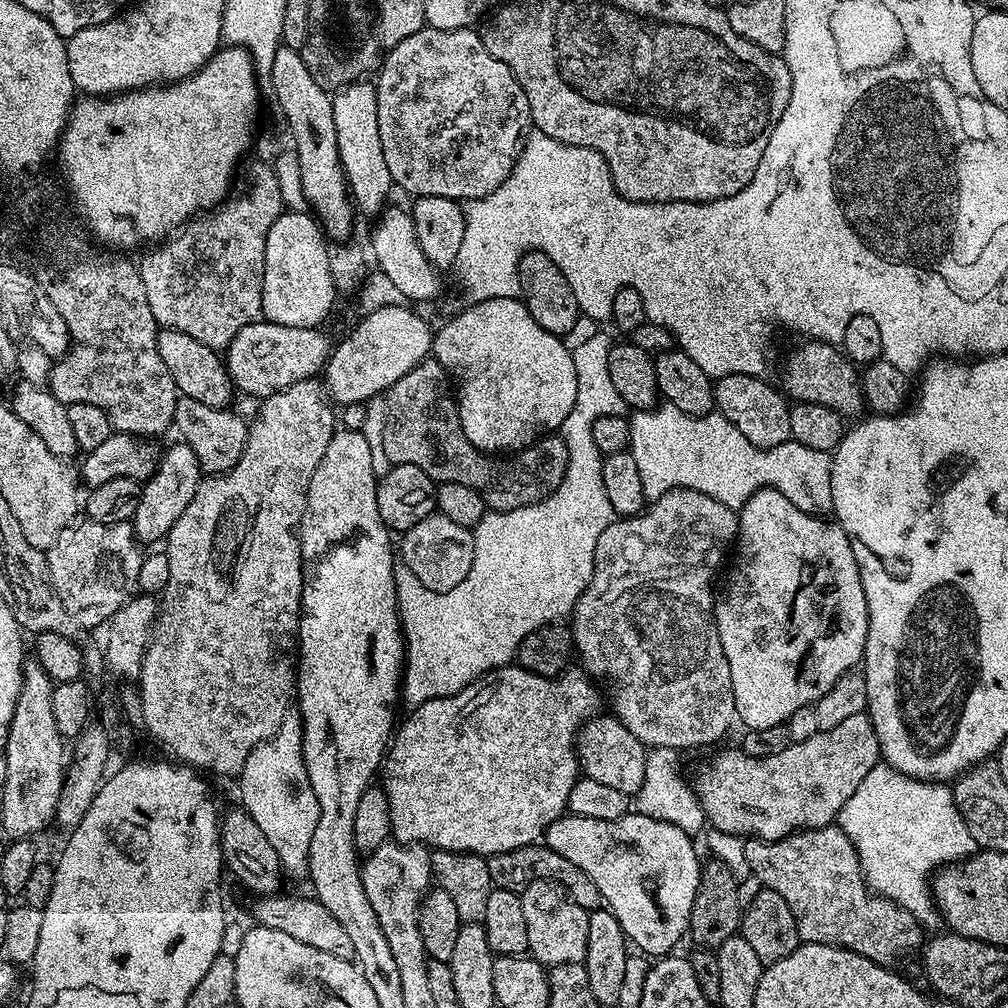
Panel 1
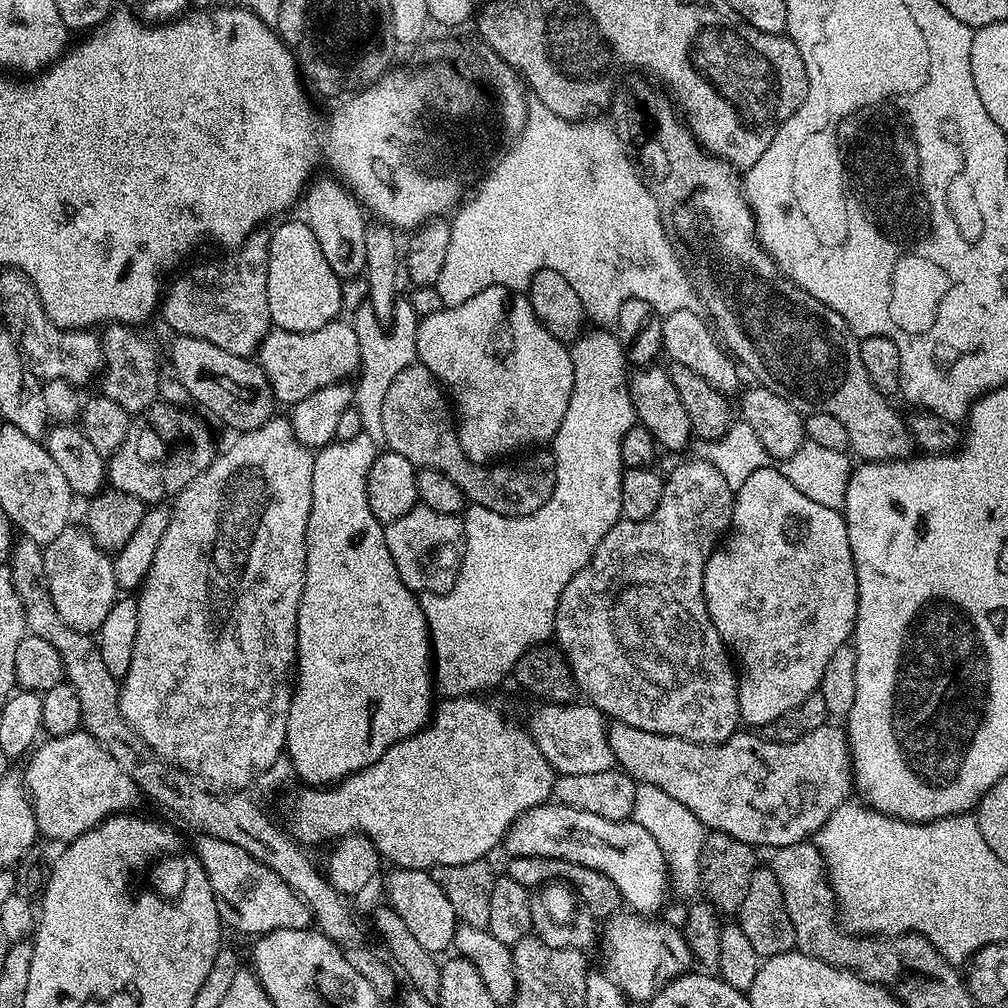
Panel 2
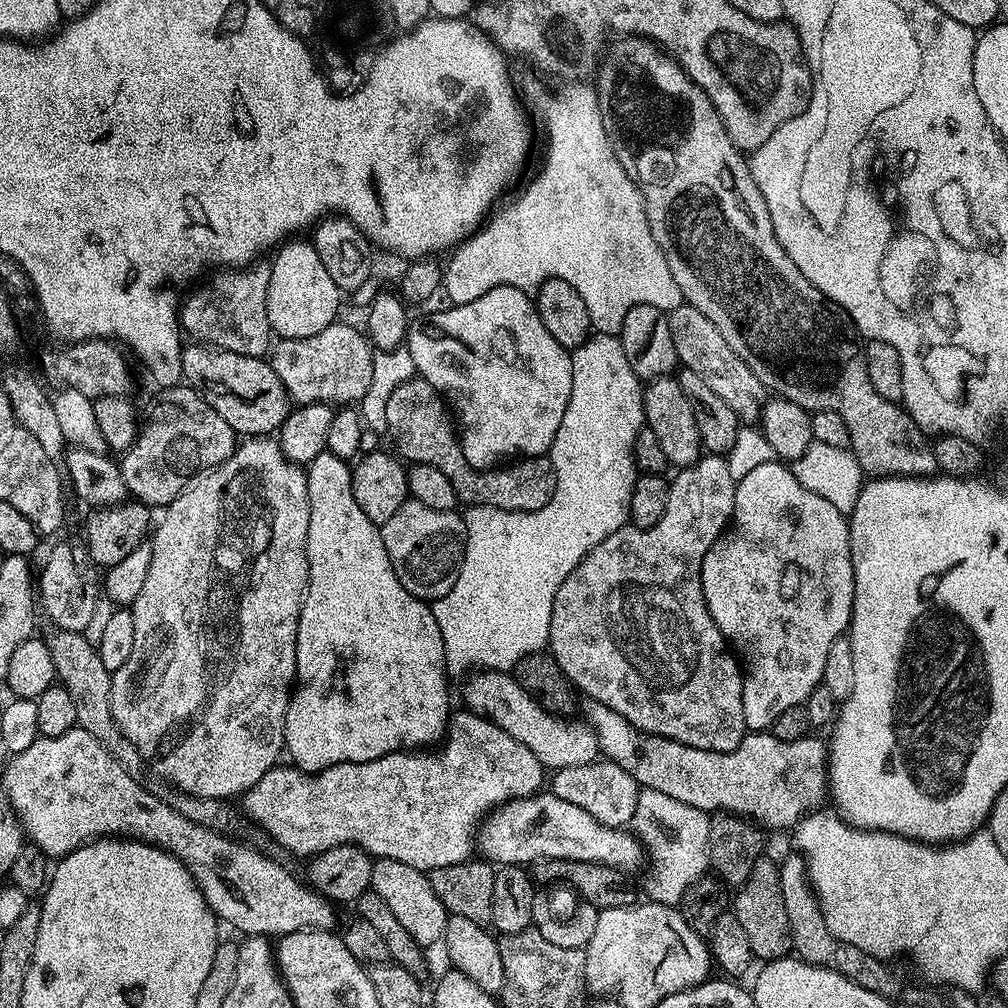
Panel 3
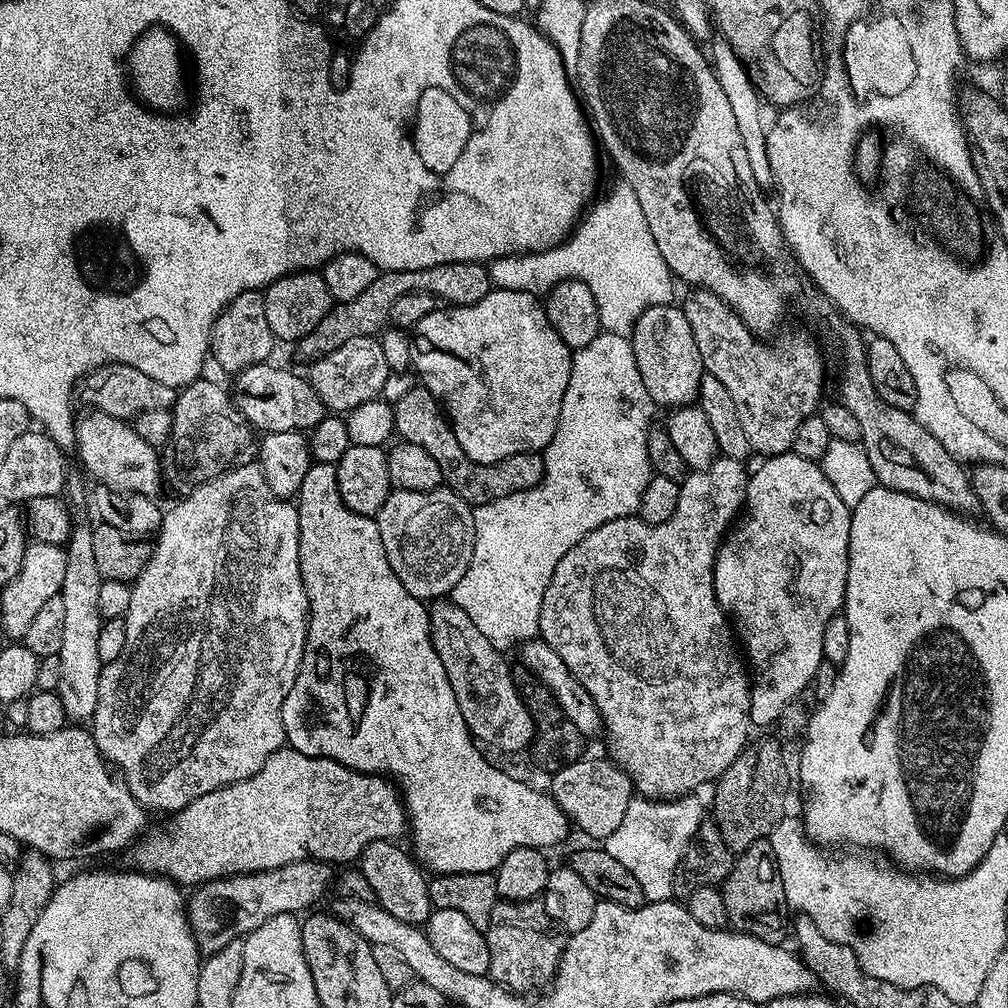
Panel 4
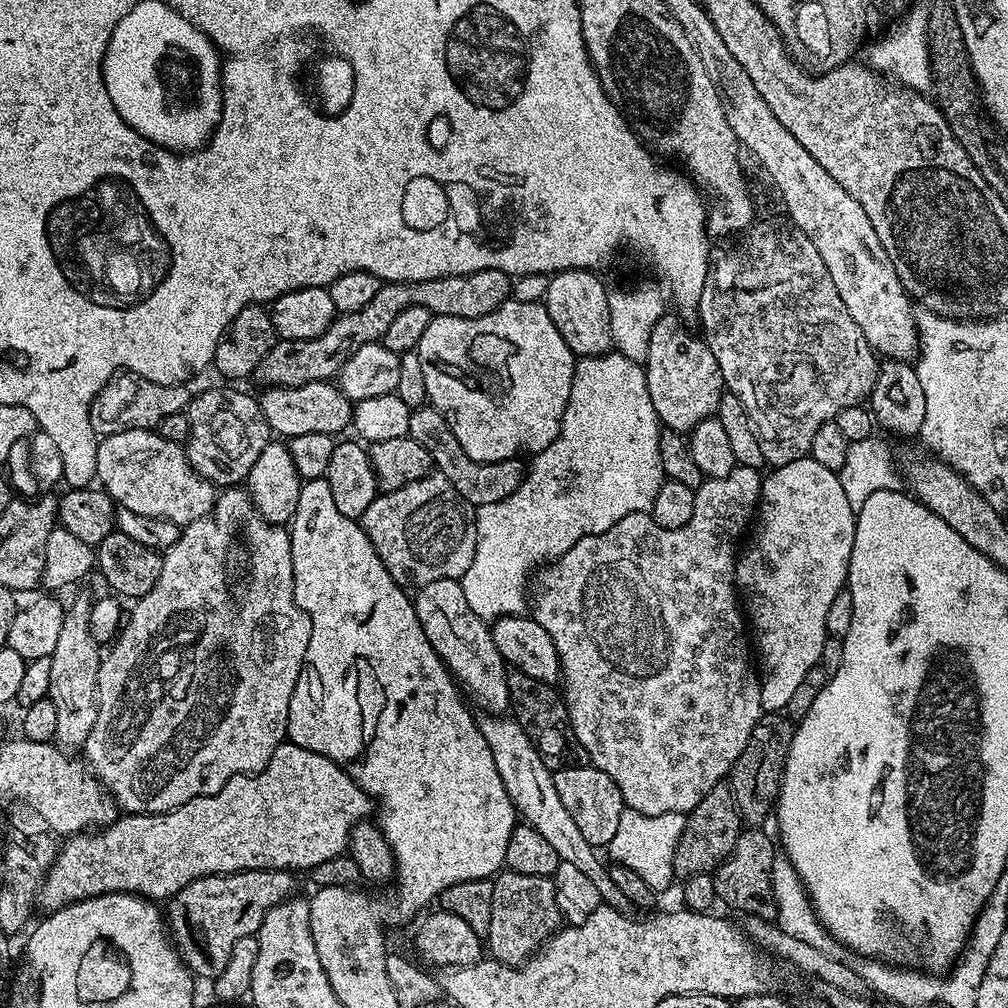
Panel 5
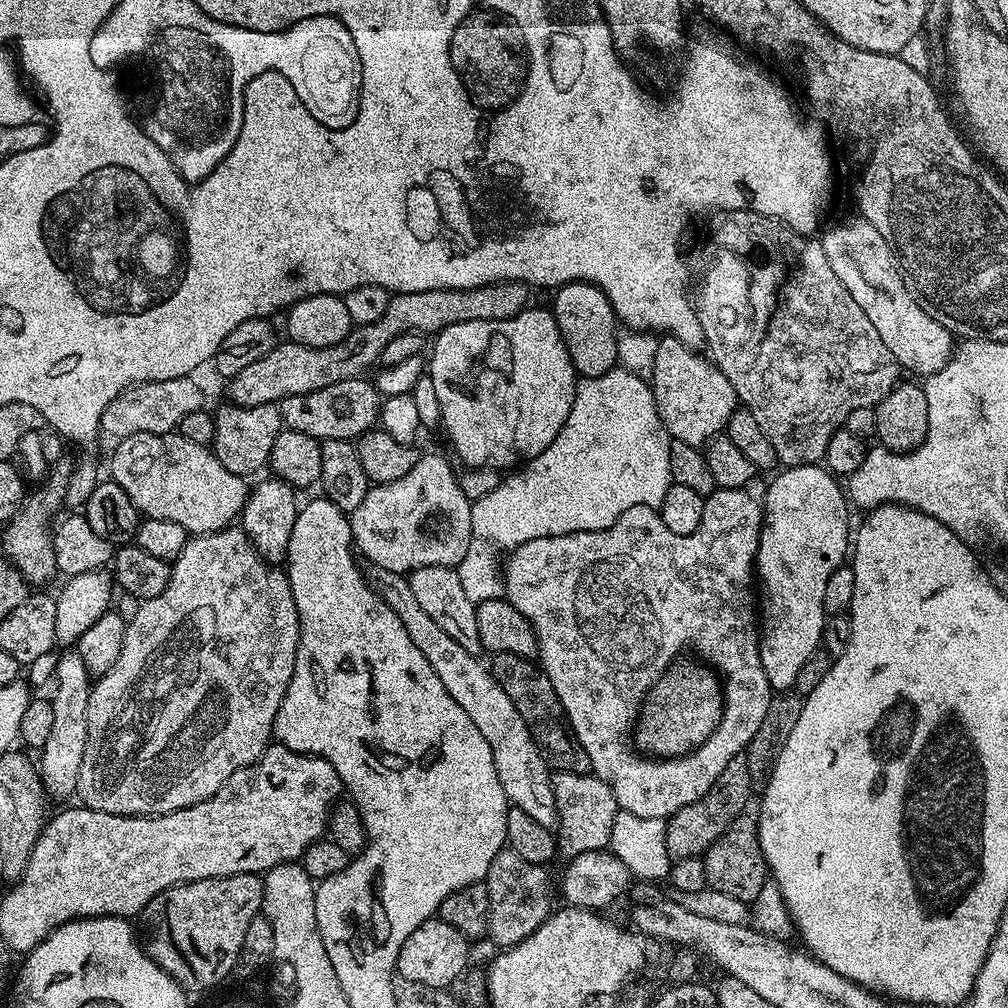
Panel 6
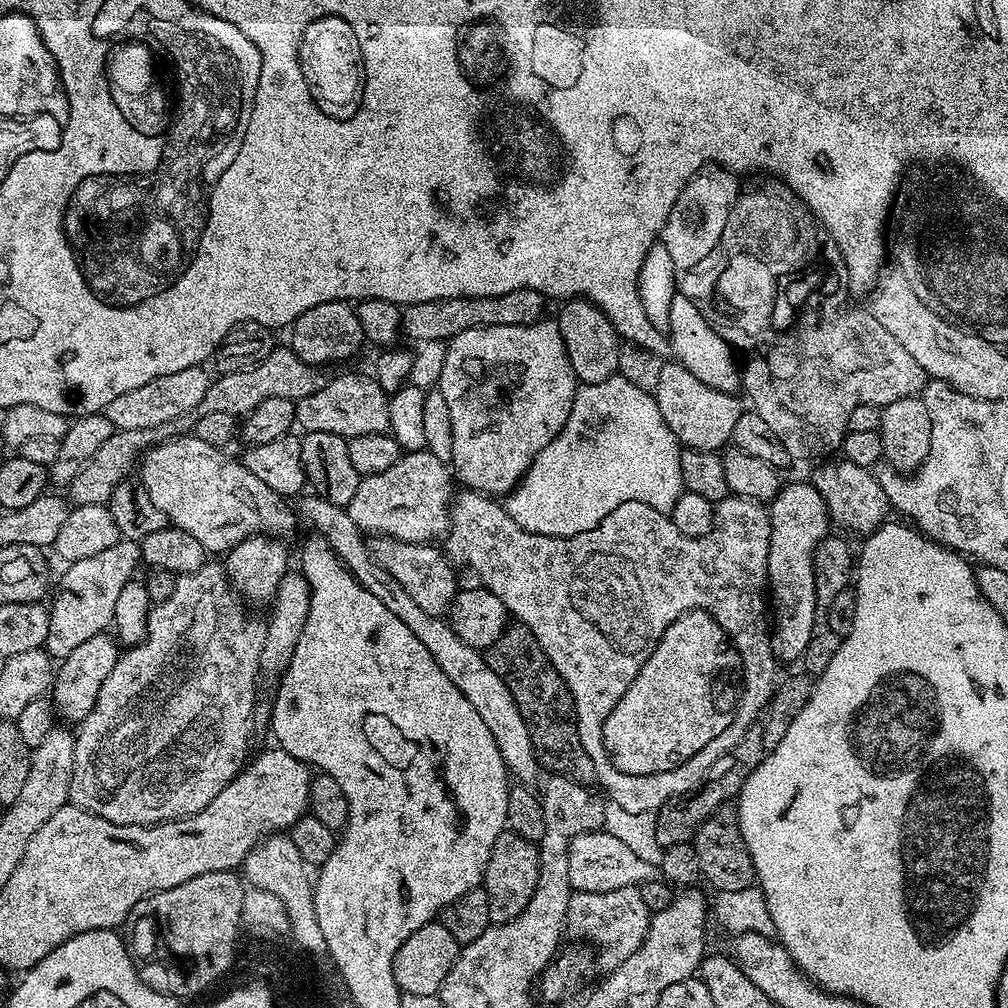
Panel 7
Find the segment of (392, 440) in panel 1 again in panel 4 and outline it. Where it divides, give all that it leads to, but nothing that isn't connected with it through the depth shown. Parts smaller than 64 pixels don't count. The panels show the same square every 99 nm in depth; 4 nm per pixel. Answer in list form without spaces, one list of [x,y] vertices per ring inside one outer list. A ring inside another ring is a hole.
[[[412,387],[408,393],[402,394],[402,398],[395,400],[392,412],[395,435],[400,435],[403,443],[426,450],[426,454],[438,462],[438,470],[442,470],[444,475],[444,484],[467,504],[489,504],[515,492],[528,492],[544,482],[544,458],[539,452],[514,454],[497,464],[479,464],[466,458],[462,446],[458,446],[458,438],[454,438],[454,430],[440,401],[428,388]]]

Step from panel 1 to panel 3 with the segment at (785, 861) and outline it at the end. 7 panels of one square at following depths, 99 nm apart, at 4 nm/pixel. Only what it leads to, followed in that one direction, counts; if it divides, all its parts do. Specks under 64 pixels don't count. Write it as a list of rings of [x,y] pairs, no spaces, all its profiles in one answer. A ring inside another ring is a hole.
[[[785,862],[781,863],[780,877],[782,878],[782,894],[786,902],[786,918],[792,927],[792,947],[795,955],[806,961],[807,964],[813,964],[819,968],[829,968],[831,972],[842,974],[858,986],[871,988],[873,979],[870,977],[869,963],[865,961],[867,954],[849,944],[838,946],[825,935],[824,924],[821,924],[820,916],[817,916],[816,913],[816,905],[809,899],[808,891],[802,887],[796,867]]]

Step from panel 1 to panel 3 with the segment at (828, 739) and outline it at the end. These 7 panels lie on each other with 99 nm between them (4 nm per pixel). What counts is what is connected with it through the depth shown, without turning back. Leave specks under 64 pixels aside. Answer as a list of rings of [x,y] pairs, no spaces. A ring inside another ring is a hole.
[[[581,699],[578,712],[596,736],[600,752],[622,766],[641,789],[662,790],[662,794],[670,794],[703,812],[716,814],[725,810],[755,818],[765,829],[791,829],[826,800],[826,744],[815,740],[815,735],[786,742],[768,730],[752,732],[734,750],[711,752],[641,732],[626,722],[618,710],[610,710],[610,706],[597,700]]]

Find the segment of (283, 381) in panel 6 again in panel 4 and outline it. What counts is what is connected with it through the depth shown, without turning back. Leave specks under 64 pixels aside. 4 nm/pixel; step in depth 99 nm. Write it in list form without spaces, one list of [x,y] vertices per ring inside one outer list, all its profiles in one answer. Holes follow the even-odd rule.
[[[481,263],[475,264],[443,264],[426,270],[413,272],[385,272],[381,271],[374,282],[358,298],[350,301],[333,303],[325,317],[312,330],[298,341],[300,352],[305,361],[311,362],[317,356],[325,356],[338,346],[350,342],[350,338],[376,336],[389,323],[390,306],[402,298],[402,294],[411,292],[425,292],[435,296],[437,301],[448,306],[458,304],[473,304],[478,302],[490,290],[490,281],[485,267]]]

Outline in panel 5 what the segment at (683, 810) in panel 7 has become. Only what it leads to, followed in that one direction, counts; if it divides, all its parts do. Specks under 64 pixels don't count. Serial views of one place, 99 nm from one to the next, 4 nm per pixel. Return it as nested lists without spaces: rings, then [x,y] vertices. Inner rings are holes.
[[[724,782],[714,785],[702,798],[702,802],[698,802],[698,806],[687,813],[682,838],[678,838],[678,846],[674,850],[673,877],[687,878],[694,874],[715,873],[720,863],[734,850],[741,831],[742,817],[736,809],[731,787]]]

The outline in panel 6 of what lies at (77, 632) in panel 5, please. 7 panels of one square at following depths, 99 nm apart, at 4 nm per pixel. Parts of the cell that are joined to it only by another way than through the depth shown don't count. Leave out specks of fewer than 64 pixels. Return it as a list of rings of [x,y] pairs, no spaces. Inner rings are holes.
[[[74,650],[60,654],[56,662],[54,694],[50,699],[53,707],[53,726],[49,739],[38,754],[38,771],[45,793],[52,799],[73,797],[75,795],[78,774],[81,773],[82,755],[85,754],[88,737],[88,708],[92,676],[86,670],[82,658]]]

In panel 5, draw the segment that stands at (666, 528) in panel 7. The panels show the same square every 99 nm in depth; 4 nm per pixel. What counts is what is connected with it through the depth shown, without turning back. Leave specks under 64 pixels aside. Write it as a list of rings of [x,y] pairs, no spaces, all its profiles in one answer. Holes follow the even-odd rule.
[[[739,466],[730,474],[726,474],[726,478],[705,479],[704,483],[695,489],[694,512],[690,514],[690,522],[686,522],[686,526],[678,530],[666,530],[655,524],[648,512],[626,514],[626,518],[614,522],[610,530],[582,538],[574,547],[566,550],[566,554],[562,554],[535,573],[534,587],[530,592],[530,615],[546,629],[550,638],[554,638],[554,646],[560,659],[562,699],[568,705],[568,723],[575,743],[584,747],[585,754],[592,759],[589,760],[591,767],[614,778],[614,786],[618,786],[625,805],[638,810],[638,814],[692,812],[694,806],[702,802],[705,794],[731,773],[738,754],[742,754],[754,726],[764,712],[760,697],[760,677],[754,671],[749,637],[748,640],[744,637],[746,616],[738,603],[736,587],[738,548],[732,545],[732,539],[743,534],[748,519],[757,515],[761,483],[761,469]]]

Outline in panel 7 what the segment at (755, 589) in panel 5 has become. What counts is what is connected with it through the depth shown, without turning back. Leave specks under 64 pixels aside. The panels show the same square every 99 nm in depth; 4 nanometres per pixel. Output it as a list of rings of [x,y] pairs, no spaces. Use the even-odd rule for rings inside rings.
[[[811,482],[785,483],[770,502],[772,529],[768,551],[768,586],[770,597],[770,635],[772,653],[777,661],[799,661],[810,638],[817,631],[816,549],[829,535],[830,517],[826,502]]]

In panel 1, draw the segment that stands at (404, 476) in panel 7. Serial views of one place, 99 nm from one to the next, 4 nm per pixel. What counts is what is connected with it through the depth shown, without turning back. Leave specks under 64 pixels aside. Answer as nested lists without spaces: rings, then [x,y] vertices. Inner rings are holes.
[[[433,514],[422,518],[422,522],[418,522],[413,528],[409,528],[403,533],[401,542],[398,544],[398,556],[406,567],[412,571],[412,576],[424,588],[429,588],[429,593],[439,594],[441,592],[449,592],[454,590],[454,586],[458,586],[466,578],[466,574],[470,574],[470,566],[474,562],[474,538],[472,537],[472,529],[458,526],[458,522],[450,522],[450,518]]]

